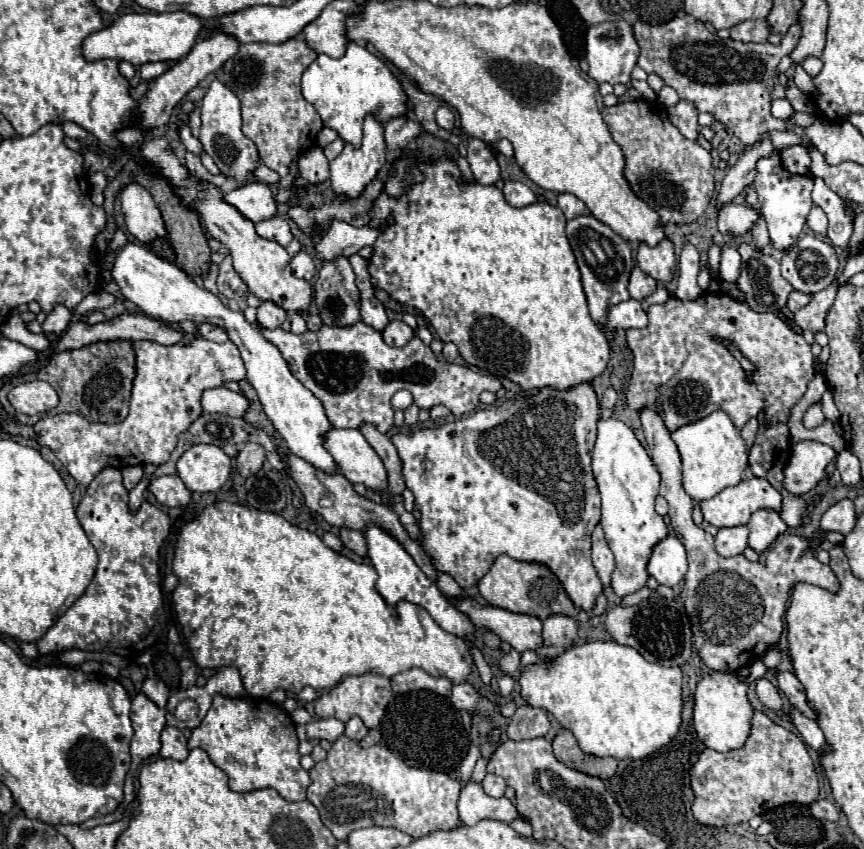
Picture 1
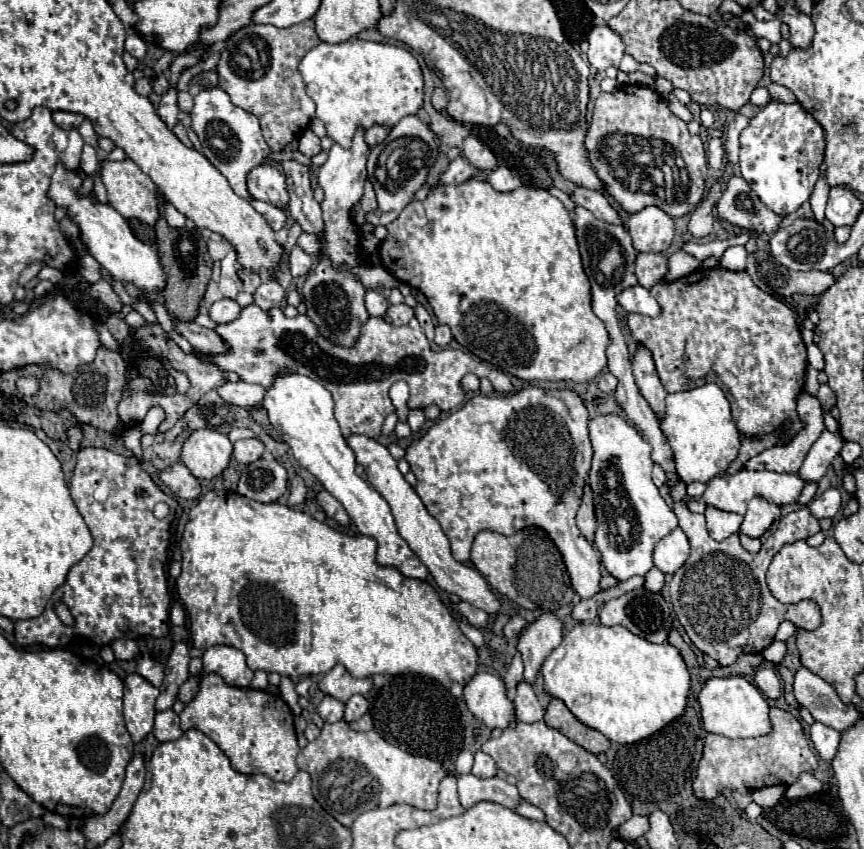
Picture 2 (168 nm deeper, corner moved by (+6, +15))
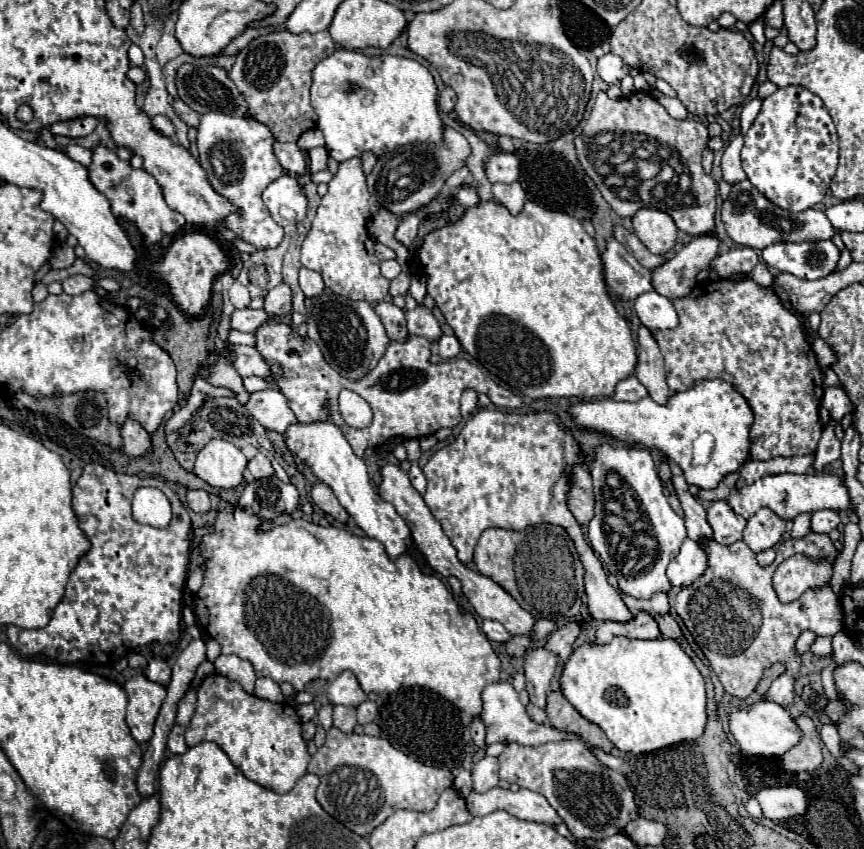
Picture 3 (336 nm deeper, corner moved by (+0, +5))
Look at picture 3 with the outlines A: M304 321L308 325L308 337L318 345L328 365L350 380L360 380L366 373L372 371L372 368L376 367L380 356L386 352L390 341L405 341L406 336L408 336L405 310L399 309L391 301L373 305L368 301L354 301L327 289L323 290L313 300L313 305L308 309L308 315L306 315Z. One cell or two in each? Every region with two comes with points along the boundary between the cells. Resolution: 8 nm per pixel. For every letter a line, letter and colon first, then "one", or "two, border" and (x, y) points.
A: two, border (374, 305), (375, 314), (391, 340)

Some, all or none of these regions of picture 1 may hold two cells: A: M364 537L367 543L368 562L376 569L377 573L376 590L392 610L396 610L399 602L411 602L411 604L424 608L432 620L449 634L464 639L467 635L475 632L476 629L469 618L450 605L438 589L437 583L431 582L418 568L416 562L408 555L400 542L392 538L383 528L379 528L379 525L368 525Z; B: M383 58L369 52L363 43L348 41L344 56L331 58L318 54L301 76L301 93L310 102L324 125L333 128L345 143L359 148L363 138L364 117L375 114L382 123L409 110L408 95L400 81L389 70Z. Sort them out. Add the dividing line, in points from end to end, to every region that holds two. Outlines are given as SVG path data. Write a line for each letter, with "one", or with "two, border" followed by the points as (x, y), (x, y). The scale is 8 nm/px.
A: one
B: one

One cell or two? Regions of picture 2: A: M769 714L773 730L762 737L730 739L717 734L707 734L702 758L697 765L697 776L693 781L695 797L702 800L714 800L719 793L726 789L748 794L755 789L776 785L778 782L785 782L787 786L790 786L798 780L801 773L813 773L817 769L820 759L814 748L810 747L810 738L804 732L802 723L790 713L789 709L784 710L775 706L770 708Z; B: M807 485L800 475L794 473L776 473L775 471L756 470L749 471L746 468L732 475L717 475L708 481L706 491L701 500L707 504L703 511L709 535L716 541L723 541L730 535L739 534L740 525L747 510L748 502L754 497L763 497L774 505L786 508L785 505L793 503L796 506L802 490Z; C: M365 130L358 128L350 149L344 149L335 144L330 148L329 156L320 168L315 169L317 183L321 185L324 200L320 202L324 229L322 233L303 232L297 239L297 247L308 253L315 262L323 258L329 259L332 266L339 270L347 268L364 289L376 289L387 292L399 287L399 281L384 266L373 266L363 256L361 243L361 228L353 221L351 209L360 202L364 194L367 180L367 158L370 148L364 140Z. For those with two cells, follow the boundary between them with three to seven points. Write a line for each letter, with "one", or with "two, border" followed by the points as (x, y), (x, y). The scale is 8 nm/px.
A: one
B: two, border (707, 505), (711, 504), (722, 510), (738, 512), (742, 515)
C: one

